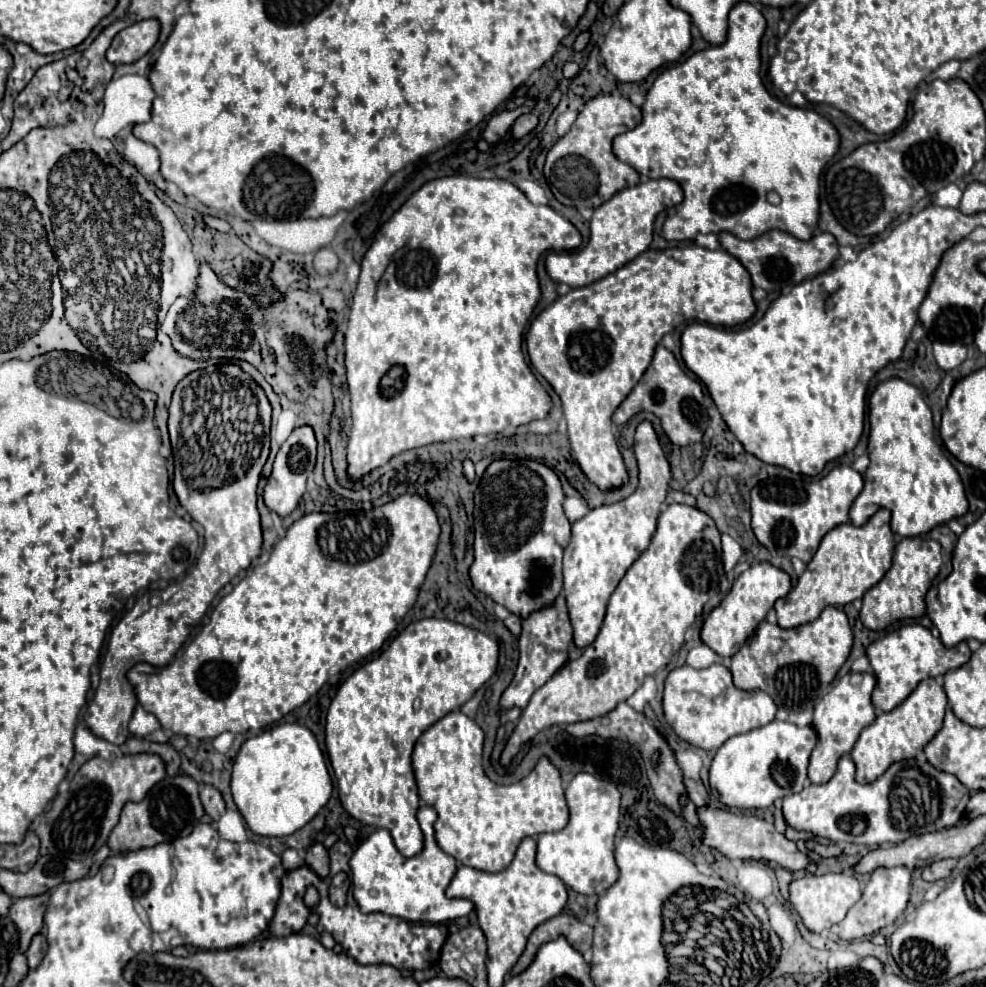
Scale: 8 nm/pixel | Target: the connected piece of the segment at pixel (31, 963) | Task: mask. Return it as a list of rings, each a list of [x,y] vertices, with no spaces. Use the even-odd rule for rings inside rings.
[[[38,933],[38,935],[34,935],[34,939],[32,939],[32,943],[30,943],[30,947],[28,947],[28,951],[26,951],[26,957],[28,957],[28,967],[30,969],[36,969],[38,967],[38,963],[42,961],[42,957],[44,957],[44,953],[46,953],[46,937],[42,935],[42,933]]]

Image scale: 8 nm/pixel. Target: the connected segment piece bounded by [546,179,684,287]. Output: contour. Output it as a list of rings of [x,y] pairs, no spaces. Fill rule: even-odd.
[[[648,179],[646,183],[638,183],[634,187],[626,187],[618,191],[612,199],[604,201],[590,219],[590,241],[584,249],[568,251],[568,253],[550,253],[546,257],[546,273],[556,283],[566,283],[570,287],[590,285],[618,267],[626,265],[630,259],[640,255],[652,243],[654,217],[678,205],[684,199],[682,187],[672,179]]]

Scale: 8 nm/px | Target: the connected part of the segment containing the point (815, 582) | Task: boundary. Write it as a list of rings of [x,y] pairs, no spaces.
[[[876,511],[868,523],[856,527],[844,523],[828,531],[808,563],[806,571],[798,579],[798,585],[782,599],[776,601],[774,609],[778,613],[778,625],[792,629],[814,621],[828,605],[846,605],[860,599],[872,585],[876,585],[892,565],[894,555],[894,533],[890,529],[890,511]]]

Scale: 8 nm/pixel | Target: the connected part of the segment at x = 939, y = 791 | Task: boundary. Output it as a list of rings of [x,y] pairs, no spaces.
[[[844,755],[828,783],[808,785],[800,793],[784,797],[782,811],[788,827],[830,841],[878,847],[882,843],[902,843],[912,835],[954,827],[964,815],[968,799],[968,789],[954,775],[938,771],[934,765],[930,771],[926,761],[916,759],[892,763],[876,781],[860,785],[854,779],[854,761]]]

